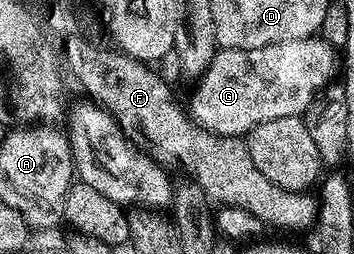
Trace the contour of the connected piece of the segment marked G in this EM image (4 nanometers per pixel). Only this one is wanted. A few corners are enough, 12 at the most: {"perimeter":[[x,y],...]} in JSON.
{"perimeter":[[320,36],[218,49],[191,118],[244,136],[338,77]]}

